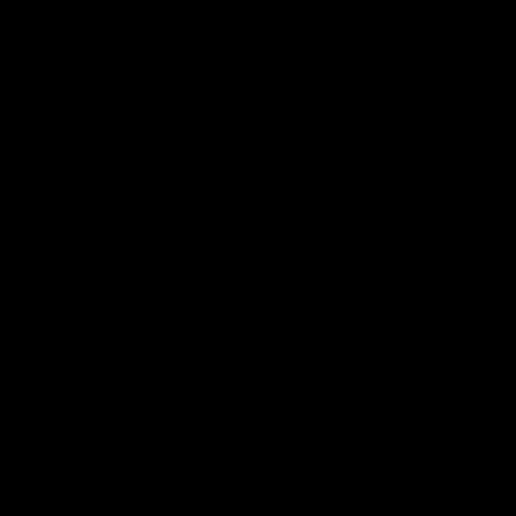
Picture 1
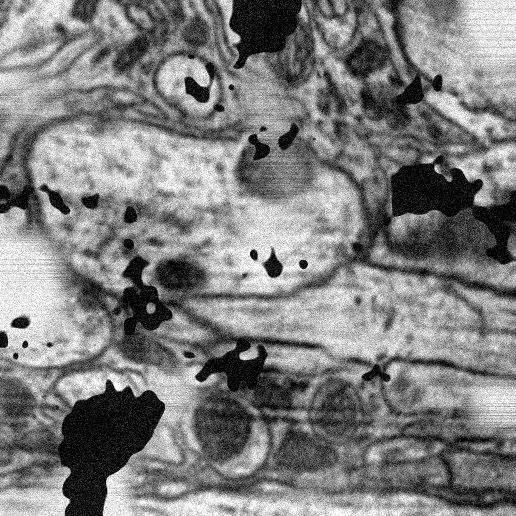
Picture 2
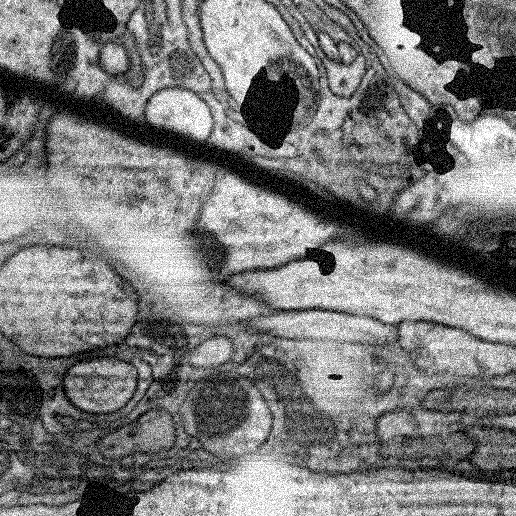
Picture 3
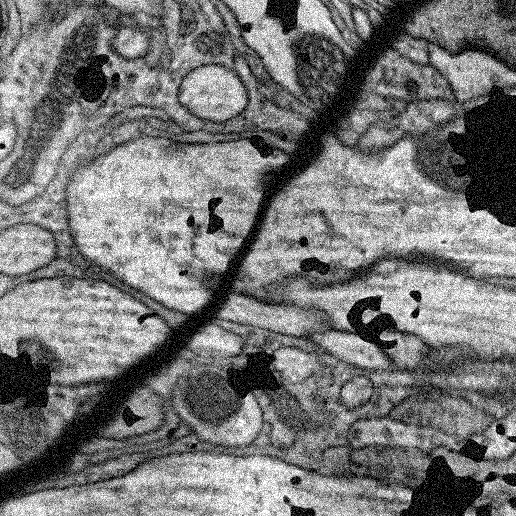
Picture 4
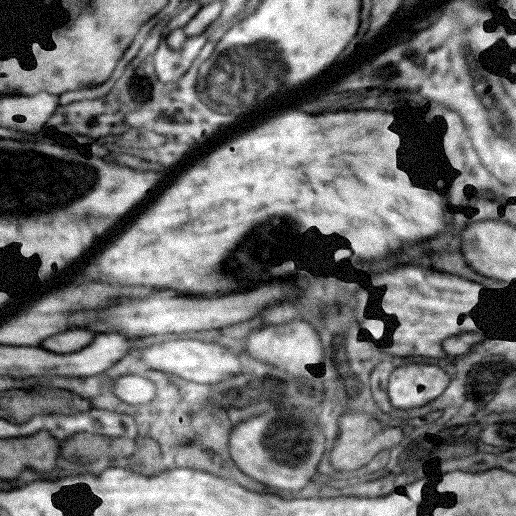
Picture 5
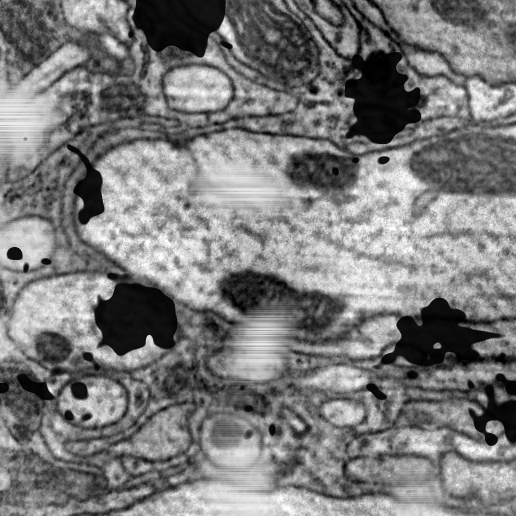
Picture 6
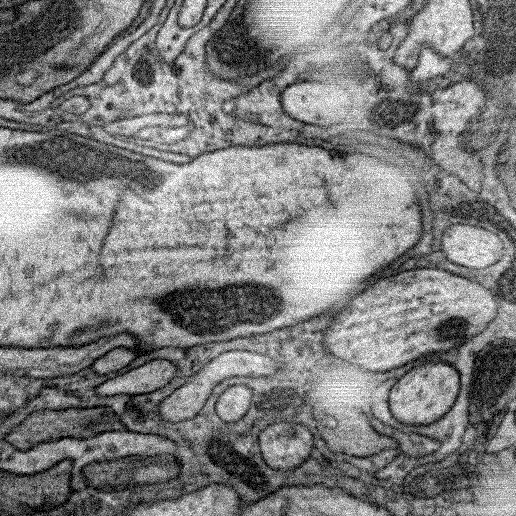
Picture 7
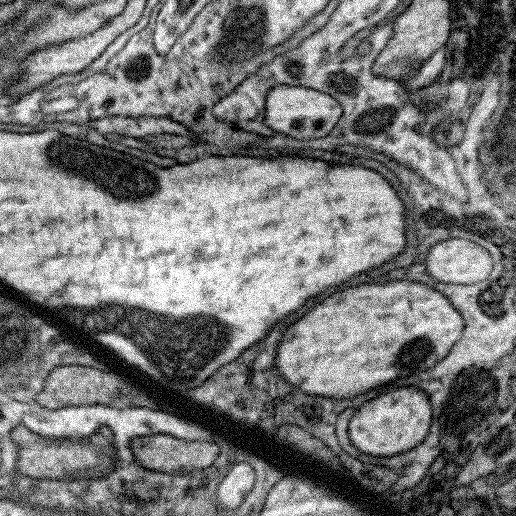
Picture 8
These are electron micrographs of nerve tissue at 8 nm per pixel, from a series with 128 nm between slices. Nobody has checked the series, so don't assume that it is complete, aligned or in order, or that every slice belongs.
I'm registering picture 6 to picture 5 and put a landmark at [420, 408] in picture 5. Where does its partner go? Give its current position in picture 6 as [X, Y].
[87, 431]

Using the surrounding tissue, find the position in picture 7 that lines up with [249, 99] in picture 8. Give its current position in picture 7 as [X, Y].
[265, 91]

